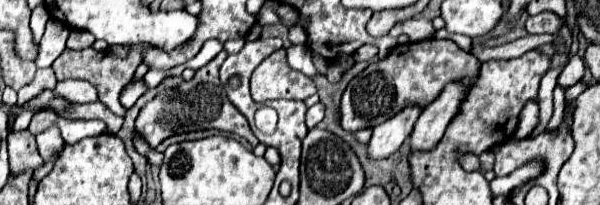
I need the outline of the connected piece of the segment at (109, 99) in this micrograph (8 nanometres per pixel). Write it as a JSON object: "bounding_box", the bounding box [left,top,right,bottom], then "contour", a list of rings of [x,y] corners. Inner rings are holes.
{"bounding_box":[53,45,143,116],"contour":[[[140,45],[131,48],[131,54],[127,58],[113,58],[107,52],[97,52],[95,48],[83,48],[83,50],[63,50],[61,56],[53,62],[57,80],[65,80],[65,78],[79,78],[79,80],[87,80],[91,82],[97,90],[99,90],[99,98],[101,102],[117,116],[125,116],[127,110],[123,110],[121,102],[119,102],[119,94],[121,88],[133,78],[133,72],[137,70],[137,66],[143,61],[142,50]]]}

